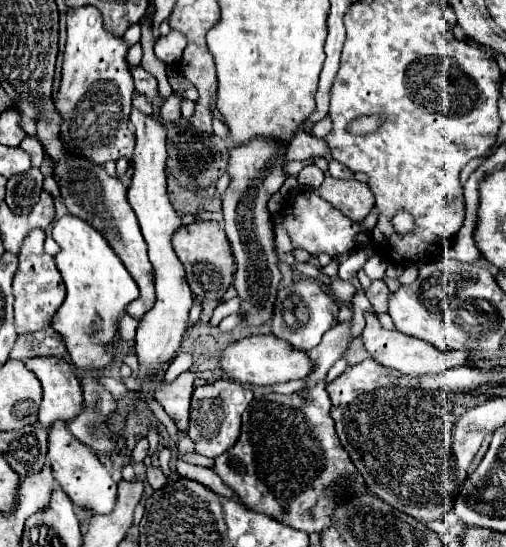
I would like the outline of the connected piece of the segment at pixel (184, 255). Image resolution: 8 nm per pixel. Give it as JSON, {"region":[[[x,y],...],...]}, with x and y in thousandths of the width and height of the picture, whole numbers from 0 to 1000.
{"region":[[[383,406],[375,413],[360,413],[340,428],[340,453],[368,494],[368,516],[375,530],[403,548],[435,548],[455,523],[462,501],[462,472],[455,461],[455,446],[447,439],[443,420],[431,406]]]}

